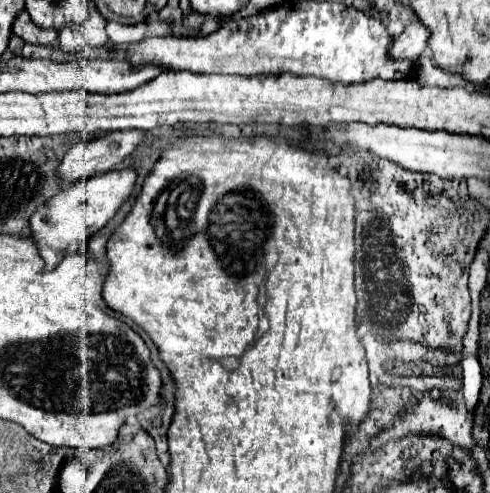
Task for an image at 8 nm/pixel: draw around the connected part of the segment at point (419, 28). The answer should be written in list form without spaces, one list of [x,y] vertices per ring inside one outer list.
[[[415,19],[399,37],[395,37],[391,47],[391,57],[395,59],[415,59],[427,49],[427,29]]]

